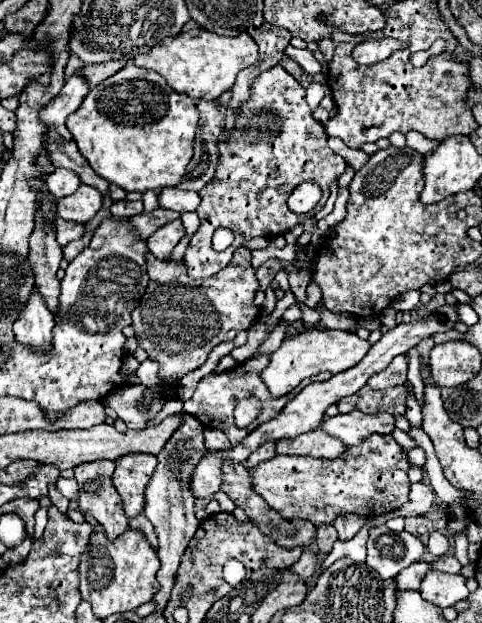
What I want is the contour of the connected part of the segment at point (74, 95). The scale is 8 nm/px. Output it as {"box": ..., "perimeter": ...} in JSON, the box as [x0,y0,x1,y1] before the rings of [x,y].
{"box":[41,72,89,140],"perimeter":[[[75,72],[71,78],[67,78],[63,90],[59,92],[59,96],[41,110],[41,120],[47,128],[55,128],[63,138],[71,140],[71,132],[65,128],[65,120],[69,114],[73,114],[83,98],[89,94],[89,84],[87,78],[81,72]]]}

